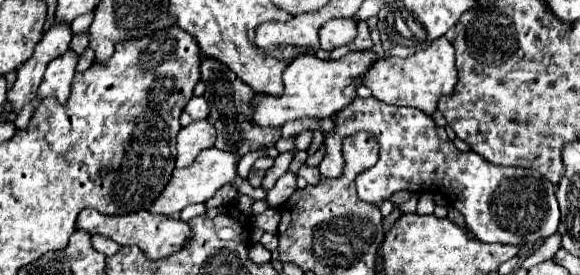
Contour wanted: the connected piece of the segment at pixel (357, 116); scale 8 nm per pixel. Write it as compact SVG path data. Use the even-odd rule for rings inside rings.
M369 96L355 98L349 106L335 114L335 134L325 136L325 158L319 170L327 178L343 174L343 154L337 150L337 140L353 134L351 130L365 130L375 136L379 144L379 160L373 168L363 170L357 178L357 194L369 204L381 204L395 192L433 192L439 190L449 204L465 216L469 230L481 242L499 244L535 244L557 232L559 206L555 186L535 170L505 168L487 162L477 152L461 152L437 126L431 116L417 108L387 106L385 102Z

